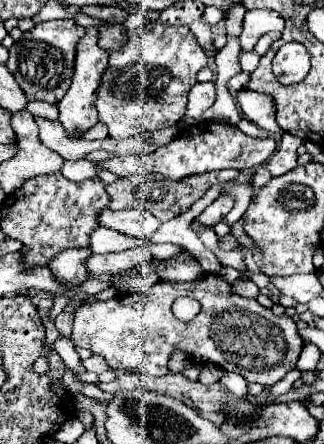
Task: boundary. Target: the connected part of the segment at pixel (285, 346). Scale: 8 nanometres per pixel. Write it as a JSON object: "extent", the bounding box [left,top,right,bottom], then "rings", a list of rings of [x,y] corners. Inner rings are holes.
{"extent":[71,273,303,387],"rings":[[[203,273],[195,281],[157,281],[153,287],[149,287],[143,293],[127,293],[127,295],[117,295],[109,301],[95,301],[91,305],[83,305],[75,313],[71,337],[77,347],[103,355],[103,359],[111,369],[123,369],[153,377],[167,375],[169,357],[181,351],[187,353],[189,359],[193,359],[193,363],[199,365],[211,363],[225,371],[243,375],[249,383],[259,383],[265,387],[275,385],[289,369],[293,369],[297,355],[293,357],[291,349],[299,351],[303,347],[303,339],[299,337],[297,327],[289,315],[277,317],[273,315],[271,309],[261,307],[257,299],[245,299],[231,293],[231,285],[221,275],[213,275],[213,273]],[[181,295],[193,297],[201,303],[201,313],[193,321],[187,323],[179,321],[171,311],[173,301]]]}

